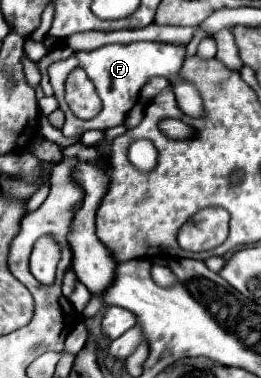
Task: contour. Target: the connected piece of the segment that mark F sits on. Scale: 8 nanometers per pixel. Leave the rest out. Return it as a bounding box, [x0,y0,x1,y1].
[49,42,185,138]

